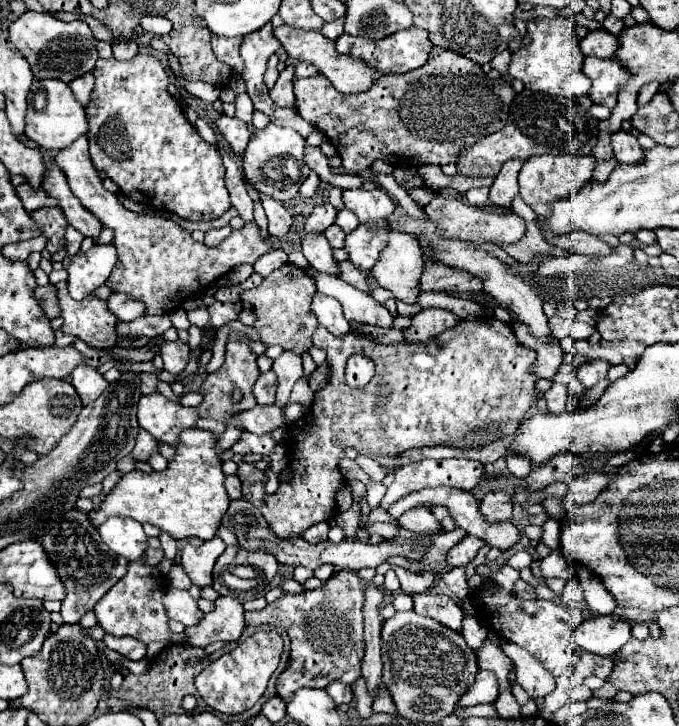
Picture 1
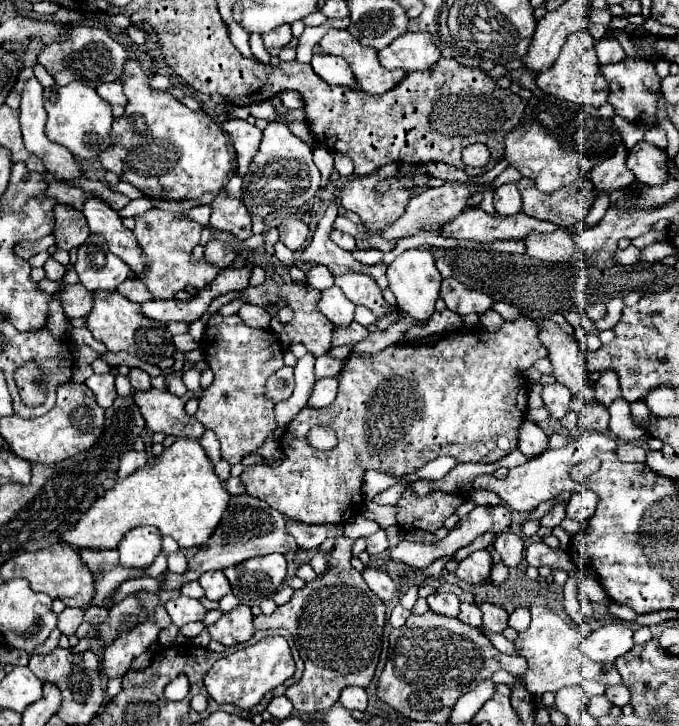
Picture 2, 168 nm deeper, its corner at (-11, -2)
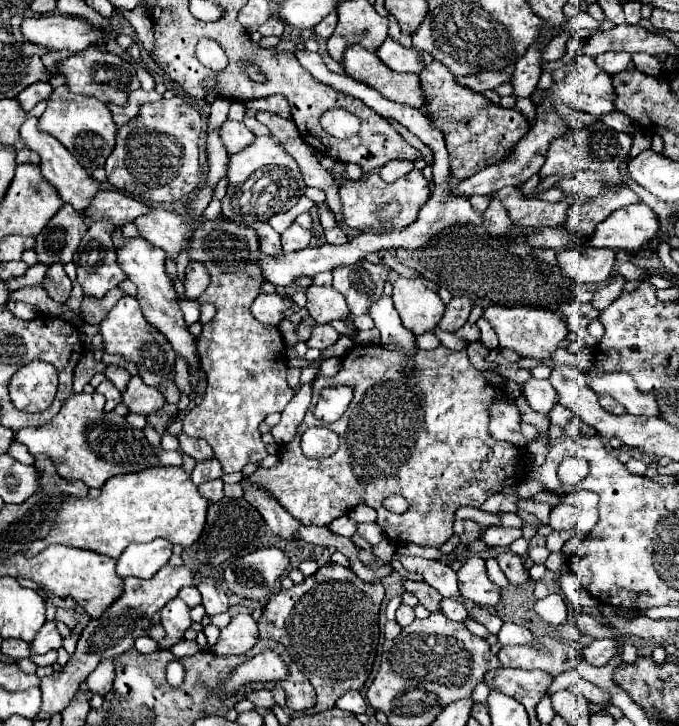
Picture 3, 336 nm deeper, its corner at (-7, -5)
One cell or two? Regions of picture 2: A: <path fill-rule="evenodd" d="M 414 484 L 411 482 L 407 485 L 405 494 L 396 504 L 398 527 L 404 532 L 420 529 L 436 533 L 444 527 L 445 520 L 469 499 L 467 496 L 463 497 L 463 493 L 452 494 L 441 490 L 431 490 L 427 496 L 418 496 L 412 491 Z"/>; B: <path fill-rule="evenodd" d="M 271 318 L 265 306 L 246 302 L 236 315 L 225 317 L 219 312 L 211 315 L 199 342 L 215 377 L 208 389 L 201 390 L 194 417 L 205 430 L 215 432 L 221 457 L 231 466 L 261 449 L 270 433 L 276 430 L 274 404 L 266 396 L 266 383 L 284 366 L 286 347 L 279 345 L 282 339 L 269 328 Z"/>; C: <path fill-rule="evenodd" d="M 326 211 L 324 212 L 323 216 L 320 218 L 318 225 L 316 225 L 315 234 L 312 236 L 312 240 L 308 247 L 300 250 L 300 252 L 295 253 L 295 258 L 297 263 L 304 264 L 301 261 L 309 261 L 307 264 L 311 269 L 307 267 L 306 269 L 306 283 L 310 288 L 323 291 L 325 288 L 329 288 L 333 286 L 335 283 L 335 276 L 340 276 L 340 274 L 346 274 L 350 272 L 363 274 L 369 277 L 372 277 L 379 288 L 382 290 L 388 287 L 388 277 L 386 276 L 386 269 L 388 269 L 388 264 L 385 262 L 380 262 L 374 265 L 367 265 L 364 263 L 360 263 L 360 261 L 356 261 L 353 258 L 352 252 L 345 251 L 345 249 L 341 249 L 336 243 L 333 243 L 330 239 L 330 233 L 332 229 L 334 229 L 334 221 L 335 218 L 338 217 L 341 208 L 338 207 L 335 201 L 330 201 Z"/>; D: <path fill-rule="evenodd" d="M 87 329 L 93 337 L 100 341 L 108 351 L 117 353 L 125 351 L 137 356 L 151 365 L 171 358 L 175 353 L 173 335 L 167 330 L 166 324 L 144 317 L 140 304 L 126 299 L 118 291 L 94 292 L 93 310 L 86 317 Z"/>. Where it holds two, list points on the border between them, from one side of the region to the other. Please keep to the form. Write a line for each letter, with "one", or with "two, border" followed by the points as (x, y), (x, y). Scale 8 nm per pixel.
A: one
B: two, border (238, 313), (238, 316), (249, 326), (268, 328)
C: two, border (310, 263), (323, 264), (334, 276)
D: one

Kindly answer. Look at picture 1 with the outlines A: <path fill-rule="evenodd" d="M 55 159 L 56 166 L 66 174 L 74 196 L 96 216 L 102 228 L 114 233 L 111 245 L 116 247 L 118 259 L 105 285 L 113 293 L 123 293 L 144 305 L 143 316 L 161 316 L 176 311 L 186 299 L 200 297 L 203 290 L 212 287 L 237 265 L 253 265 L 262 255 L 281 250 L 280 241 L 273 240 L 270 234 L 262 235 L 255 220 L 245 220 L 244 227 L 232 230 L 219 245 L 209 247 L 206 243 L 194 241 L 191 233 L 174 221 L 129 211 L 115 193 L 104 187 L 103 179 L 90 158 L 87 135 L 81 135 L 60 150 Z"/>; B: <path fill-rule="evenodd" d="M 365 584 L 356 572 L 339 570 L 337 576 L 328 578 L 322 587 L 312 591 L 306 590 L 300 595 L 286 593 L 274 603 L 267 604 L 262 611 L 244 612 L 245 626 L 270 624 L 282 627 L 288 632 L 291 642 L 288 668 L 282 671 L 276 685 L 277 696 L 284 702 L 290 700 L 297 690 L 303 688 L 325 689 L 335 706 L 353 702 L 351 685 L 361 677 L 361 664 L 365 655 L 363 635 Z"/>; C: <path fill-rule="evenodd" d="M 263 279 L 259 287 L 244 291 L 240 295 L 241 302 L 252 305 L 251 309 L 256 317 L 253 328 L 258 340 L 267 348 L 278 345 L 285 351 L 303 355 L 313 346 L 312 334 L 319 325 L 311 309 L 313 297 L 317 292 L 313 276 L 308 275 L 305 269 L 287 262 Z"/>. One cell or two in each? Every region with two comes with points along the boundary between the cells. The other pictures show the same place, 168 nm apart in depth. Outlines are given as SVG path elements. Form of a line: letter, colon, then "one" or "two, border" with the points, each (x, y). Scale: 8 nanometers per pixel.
A: one
B: two, border (350, 686), (340, 680), (334, 680), (325, 688)
C: one

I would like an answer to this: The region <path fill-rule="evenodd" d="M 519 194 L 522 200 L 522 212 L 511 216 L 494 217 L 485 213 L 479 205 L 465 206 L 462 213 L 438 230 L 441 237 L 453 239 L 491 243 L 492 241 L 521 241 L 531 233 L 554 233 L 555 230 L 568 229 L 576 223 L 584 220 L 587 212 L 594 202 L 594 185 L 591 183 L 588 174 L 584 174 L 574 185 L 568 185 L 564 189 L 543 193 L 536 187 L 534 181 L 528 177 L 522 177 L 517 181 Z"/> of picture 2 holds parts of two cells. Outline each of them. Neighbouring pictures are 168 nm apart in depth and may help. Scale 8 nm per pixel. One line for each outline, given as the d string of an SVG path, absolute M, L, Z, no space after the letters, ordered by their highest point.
M584 174L574 185L568 185L564 189L552 193L543 193L536 187L534 181L528 177L522 177L516 184L519 194L521 194L522 212L525 215L541 221L550 221L550 223L564 229L571 228L571 226L575 226L576 223L584 220L594 202L594 185L592 185L588 174Z
M479 205L477 206L465 206L462 213L455 217L454 221L450 221L444 225L440 225L438 230L441 237L450 237L453 239L466 240L491 243L492 241L521 241L524 242L524 238L528 237L531 233L554 233L555 230L564 229L563 227L554 225L550 221L541 221L540 219L534 219L529 217L523 212L519 212L516 215L494 217L489 213L485 213Z

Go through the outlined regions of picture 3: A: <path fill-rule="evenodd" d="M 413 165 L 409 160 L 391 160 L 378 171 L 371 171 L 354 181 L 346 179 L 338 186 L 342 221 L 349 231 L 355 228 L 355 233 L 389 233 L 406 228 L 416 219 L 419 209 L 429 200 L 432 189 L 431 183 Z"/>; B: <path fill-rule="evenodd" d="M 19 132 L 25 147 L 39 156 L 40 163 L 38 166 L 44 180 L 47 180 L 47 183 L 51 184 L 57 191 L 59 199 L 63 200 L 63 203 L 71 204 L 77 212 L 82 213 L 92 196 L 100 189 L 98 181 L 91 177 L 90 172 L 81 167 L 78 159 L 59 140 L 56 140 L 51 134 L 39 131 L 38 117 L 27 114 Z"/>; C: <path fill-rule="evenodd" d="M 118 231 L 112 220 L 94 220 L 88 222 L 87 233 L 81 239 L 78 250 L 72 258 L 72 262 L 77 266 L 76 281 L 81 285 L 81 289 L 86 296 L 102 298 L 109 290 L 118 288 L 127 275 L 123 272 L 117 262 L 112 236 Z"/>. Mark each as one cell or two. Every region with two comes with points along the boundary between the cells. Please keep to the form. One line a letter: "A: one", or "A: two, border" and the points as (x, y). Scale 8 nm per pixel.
A: two, border (414, 169), (389, 182), (384, 180), (378, 171)
B: one
C: one

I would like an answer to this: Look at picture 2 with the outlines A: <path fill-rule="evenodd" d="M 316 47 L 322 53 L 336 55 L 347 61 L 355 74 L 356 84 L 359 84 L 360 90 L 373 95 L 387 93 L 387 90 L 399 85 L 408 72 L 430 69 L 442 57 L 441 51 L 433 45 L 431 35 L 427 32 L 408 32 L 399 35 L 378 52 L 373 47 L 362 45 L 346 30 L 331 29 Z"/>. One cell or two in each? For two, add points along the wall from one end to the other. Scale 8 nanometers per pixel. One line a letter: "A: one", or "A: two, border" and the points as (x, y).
A: two, border (378, 52), (378, 61), (383, 66), (389, 69), (402, 68), (408, 71)

